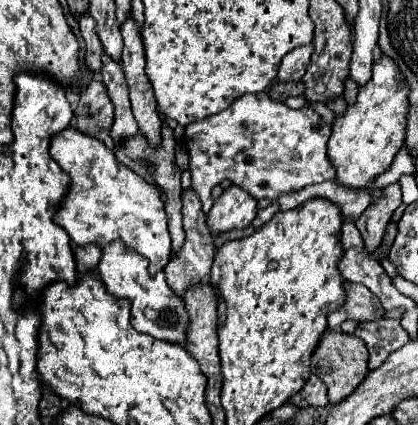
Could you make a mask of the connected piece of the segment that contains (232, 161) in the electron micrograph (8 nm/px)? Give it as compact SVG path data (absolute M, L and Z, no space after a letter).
M267 92L237 98L225 112L189 124L185 136L193 180L191 186L199 194L203 212L211 210L211 190L223 180L239 184L255 198L273 200L279 194L333 180L337 174L327 154L331 124L313 108L303 106L293 110L283 102L271 100Z

